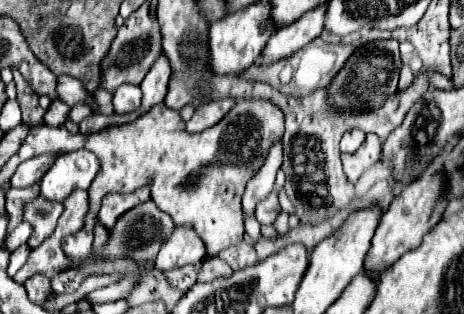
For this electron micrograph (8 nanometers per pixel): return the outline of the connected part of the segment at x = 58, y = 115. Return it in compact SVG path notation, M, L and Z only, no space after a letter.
M54 100L54 102L50 104L46 116L44 116L46 126L52 126L52 128L60 128L60 126L64 126L70 109L71 108L67 104L64 104L64 102Z

